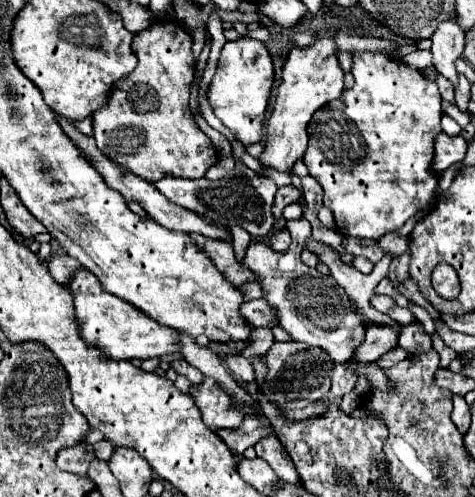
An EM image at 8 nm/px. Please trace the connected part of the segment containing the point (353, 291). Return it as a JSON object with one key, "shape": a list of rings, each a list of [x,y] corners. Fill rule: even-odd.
{"shape":[[[313,236],[305,242],[305,248],[311,250],[313,254],[317,254],[317,258],[319,258],[323,264],[329,266],[331,276],[335,278],[335,282],[337,282],[341,288],[345,288],[347,296],[357,304],[357,310],[359,310],[359,314],[361,314],[363,318],[385,320],[385,316],[383,316],[381,312],[377,312],[377,310],[369,304],[369,300],[371,300],[371,296],[375,294],[375,292],[373,292],[375,286],[387,276],[389,264],[391,264],[391,260],[395,258],[395,254],[387,252],[387,254],[375,264],[373,272],[365,276],[365,274],[361,274],[359,270],[355,270],[353,266],[343,264],[341,258],[339,258],[339,254],[337,254],[335,250],[331,250],[327,244],[315,240]]]}

